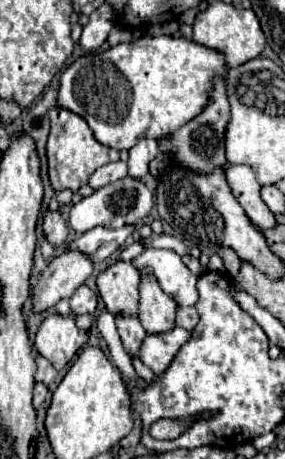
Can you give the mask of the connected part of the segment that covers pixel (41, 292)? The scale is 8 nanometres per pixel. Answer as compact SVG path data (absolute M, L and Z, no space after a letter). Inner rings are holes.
M63 252L55 256L33 286L33 312L45 312L61 298L71 298L75 288L81 286L91 272L93 264L83 252Z

